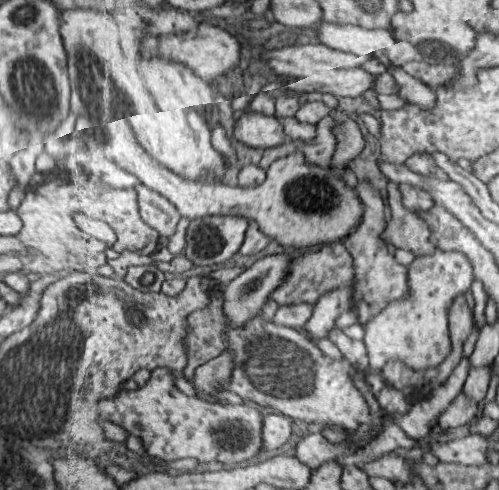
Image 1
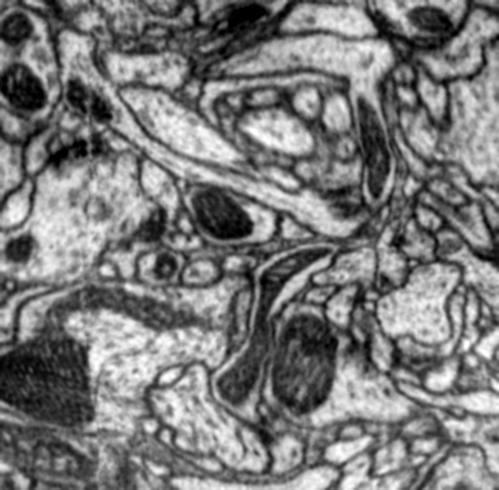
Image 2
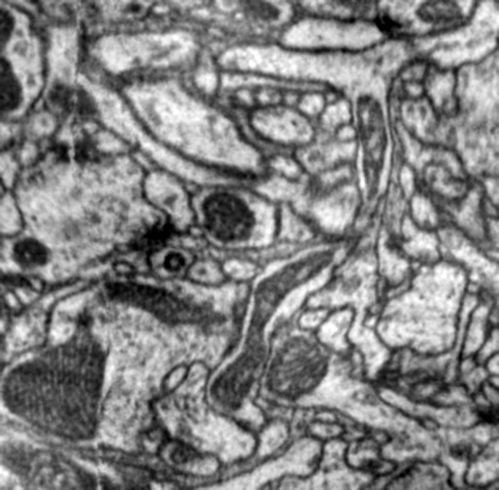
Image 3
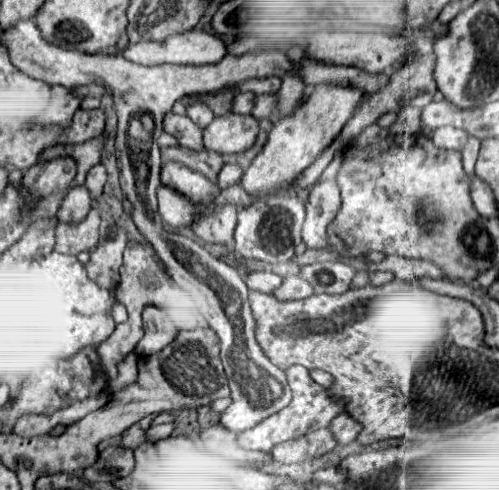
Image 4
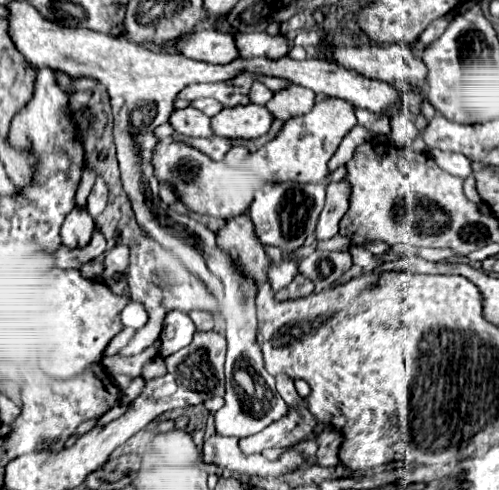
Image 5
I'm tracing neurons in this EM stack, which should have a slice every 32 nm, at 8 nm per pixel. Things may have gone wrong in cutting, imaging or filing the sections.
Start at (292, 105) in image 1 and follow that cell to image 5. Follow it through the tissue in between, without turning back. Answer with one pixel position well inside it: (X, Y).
(210, 107)

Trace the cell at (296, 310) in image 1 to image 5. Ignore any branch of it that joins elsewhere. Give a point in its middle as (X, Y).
(203, 323)

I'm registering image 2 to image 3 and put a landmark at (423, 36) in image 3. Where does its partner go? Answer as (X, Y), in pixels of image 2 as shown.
(412, 41)

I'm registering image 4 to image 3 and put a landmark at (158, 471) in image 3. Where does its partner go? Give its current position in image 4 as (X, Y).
(341, 458)

